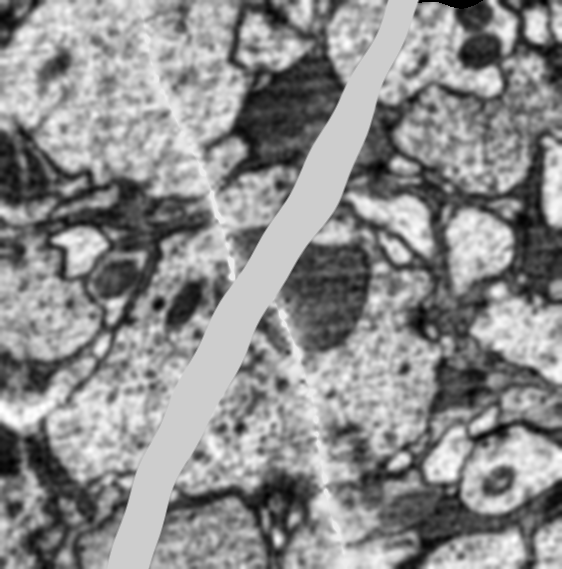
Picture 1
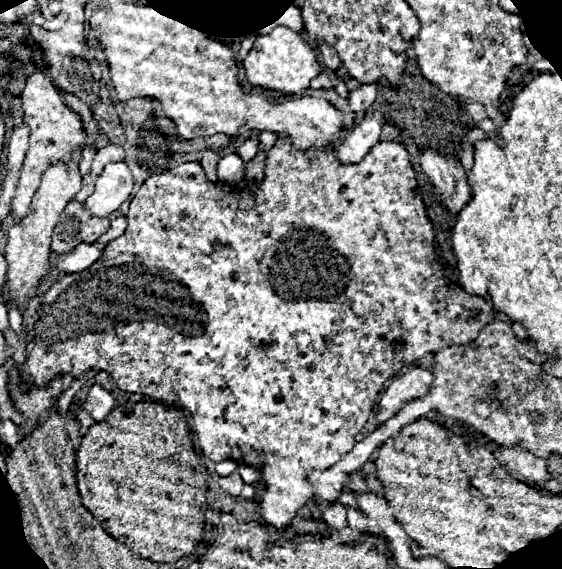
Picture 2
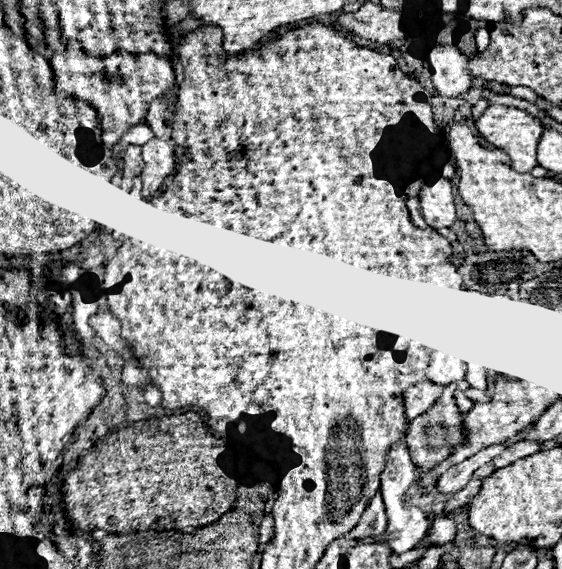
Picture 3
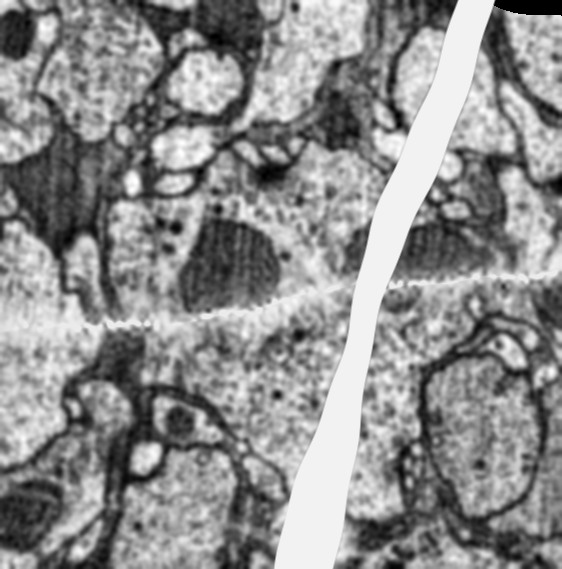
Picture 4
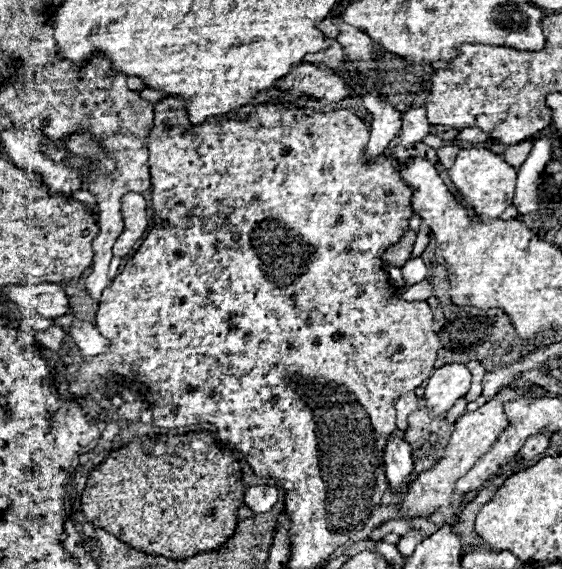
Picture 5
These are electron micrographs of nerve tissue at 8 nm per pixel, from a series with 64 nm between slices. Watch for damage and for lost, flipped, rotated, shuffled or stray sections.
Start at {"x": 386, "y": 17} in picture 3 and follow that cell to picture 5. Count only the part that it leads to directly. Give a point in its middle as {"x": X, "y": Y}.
{"x": 327, "y": 88}

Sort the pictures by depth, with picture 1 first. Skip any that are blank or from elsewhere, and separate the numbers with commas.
1, 4, 2, 5, 3

